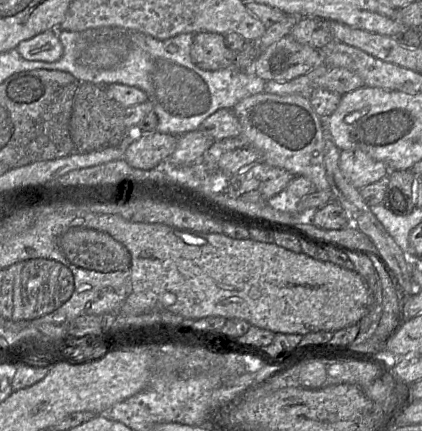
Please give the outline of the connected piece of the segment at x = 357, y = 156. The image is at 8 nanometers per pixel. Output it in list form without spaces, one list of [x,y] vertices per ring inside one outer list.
[[[341,150],[340,169],[344,176],[358,189],[386,178],[388,166],[361,150]]]

